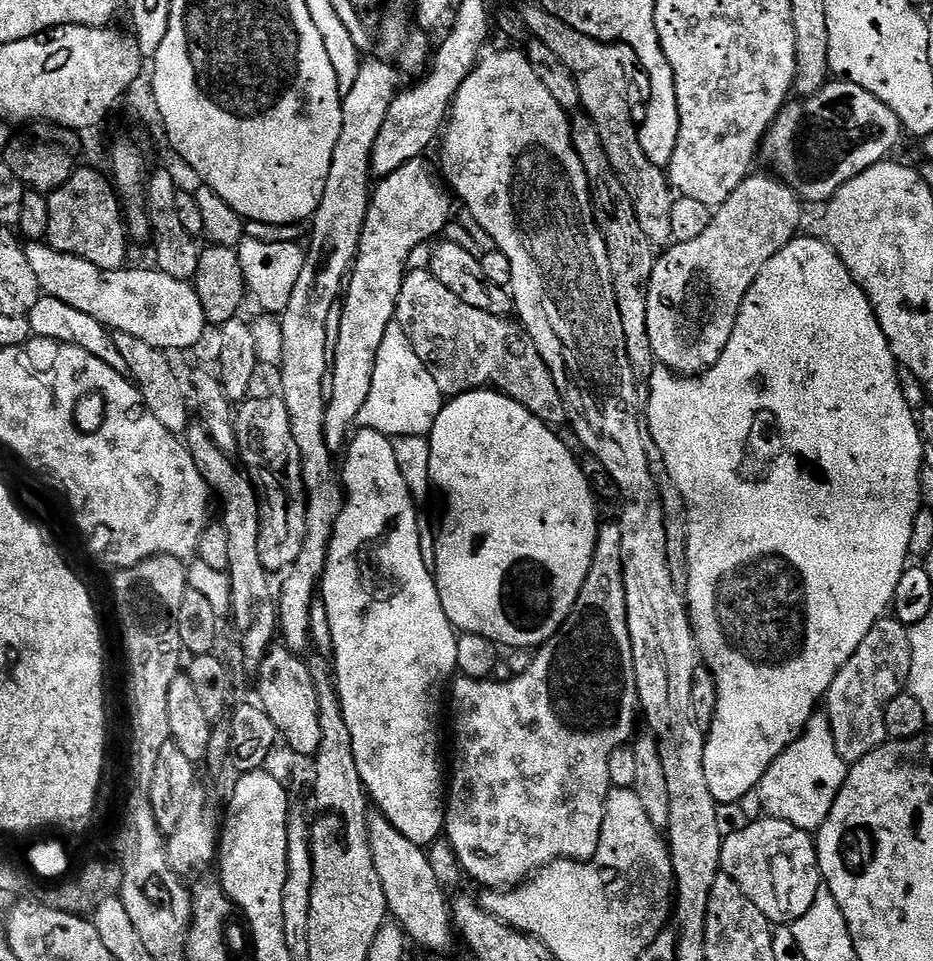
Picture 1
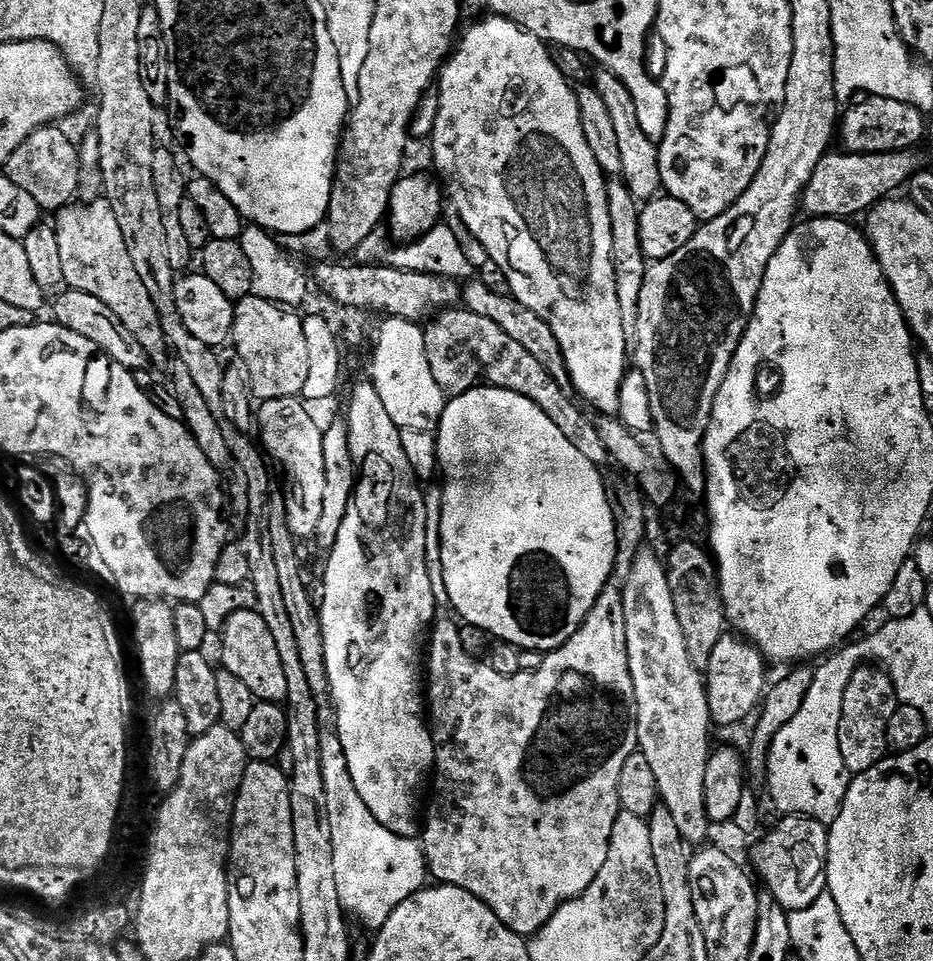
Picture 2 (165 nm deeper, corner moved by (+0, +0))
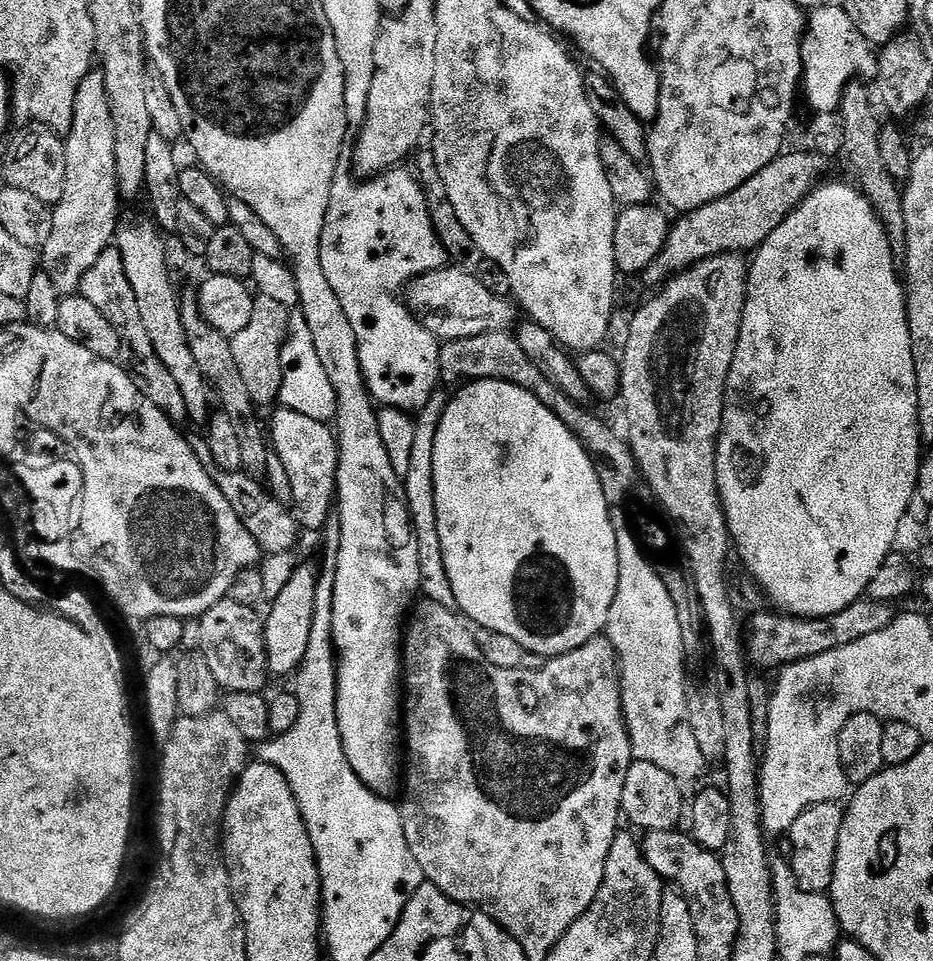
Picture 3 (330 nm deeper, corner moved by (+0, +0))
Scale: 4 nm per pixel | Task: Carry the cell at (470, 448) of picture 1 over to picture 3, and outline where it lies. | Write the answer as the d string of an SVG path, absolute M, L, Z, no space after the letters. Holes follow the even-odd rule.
M473 380L460 390L457 396L449 399L446 414L442 414L442 426L438 426L438 438L434 438L434 502L438 510L438 538L442 542L446 574L450 574L450 586L454 586L457 609L476 628L498 630L498 634L514 638L525 653L551 658L578 650L578 646L586 646L586 642L607 629L610 606L614 606L614 594L618 590L618 542L610 505L606 502L606 494L602 494L602 482L598 482L596 461L568 429L566 422L562 422L562 418L558 418L558 414L550 411L541 400L534 398L534 394L501 380Z

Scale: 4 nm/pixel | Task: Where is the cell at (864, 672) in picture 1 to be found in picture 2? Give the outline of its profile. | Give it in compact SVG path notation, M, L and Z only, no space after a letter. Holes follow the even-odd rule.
M861 666L856 669L842 698L842 718L838 726L838 746L842 750L842 762L846 762L849 773L870 770L870 766L889 755L886 726L890 726L890 718L896 707L896 688L892 685L892 679L888 677L887 672L872 666Z

